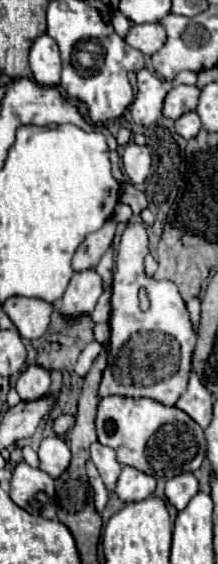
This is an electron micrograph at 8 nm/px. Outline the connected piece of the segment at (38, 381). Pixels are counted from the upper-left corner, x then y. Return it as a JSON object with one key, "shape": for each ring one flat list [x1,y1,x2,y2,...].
{"shape":[[30,365,18,379,16,391,22,401,30,403,42,399,50,389,50,371,38,365]]}

